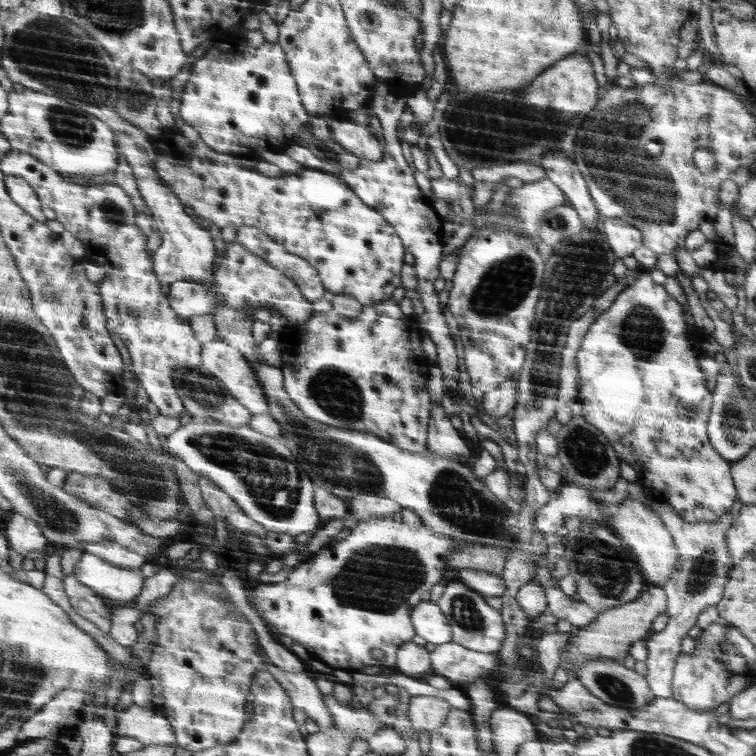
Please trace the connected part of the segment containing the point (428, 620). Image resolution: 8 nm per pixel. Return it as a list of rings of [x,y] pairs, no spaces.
[[[431,600],[421,602],[411,610],[411,622],[418,636],[435,645],[444,645],[454,636],[447,617],[439,605]]]

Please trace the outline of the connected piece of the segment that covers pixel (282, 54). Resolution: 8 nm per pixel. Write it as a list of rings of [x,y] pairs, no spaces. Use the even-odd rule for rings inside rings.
[[[220,37],[211,43],[207,53],[193,64],[181,93],[181,119],[220,154],[236,154],[239,158],[244,154],[258,160],[266,150],[286,150],[284,144],[294,143],[296,130],[312,117],[303,105],[286,52],[278,42],[265,41],[254,50],[246,46],[238,52],[216,54],[212,50],[220,46]]]

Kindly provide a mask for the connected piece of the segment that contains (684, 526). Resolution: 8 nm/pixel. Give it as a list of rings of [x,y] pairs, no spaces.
[[[657,500],[652,502],[652,510],[663,519],[668,531],[674,536],[679,551],[680,570],[662,586],[667,593],[665,613],[670,620],[664,630],[646,640],[647,683],[654,696],[668,698],[672,696],[671,683],[674,665],[678,655],[682,652],[680,642],[687,636],[690,628],[696,624],[698,615],[706,608],[717,606],[718,601],[722,598],[729,570],[731,570],[731,562],[733,562],[728,544],[726,544],[726,533],[734,524],[735,518],[728,512],[718,518],[716,522],[688,523],[686,520],[682,520],[668,503]]]

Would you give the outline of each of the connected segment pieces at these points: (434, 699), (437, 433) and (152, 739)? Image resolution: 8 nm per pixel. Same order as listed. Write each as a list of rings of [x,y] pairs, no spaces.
[[[412,696],[408,709],[408,718],[412,722],[412,730],[419,737],[422,730],[434,730],[444,724],[453,706],[437,696]]]
[[[432,404],[430,433],[428,434],[427,452],[448,457],[465,458],[469,454],[469,447],[462,432],[458,432],[450,423],[442,404]]]
[[[130,705],[122,713],[118,713],[118,736],[137,738],[145,745],[167,744],[177,746],[175,731],[165,714],[154,708]]]

